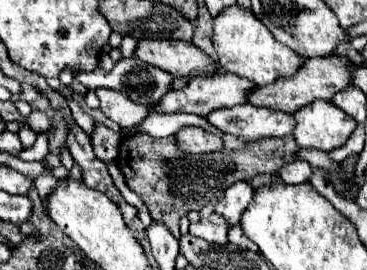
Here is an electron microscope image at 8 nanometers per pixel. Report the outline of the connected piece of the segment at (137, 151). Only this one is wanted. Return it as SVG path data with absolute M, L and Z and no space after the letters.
M133 134L121 140L117 164L127 180L127 186L143 198L153 220L161 220L177 238L179 220L189 210L201 210L211 196L225 192L235 182L249 180L257 174L275 174L281 166L297 160L299 146L293 136L281 140L253 140L241 150L211 152L211 154L185 154L169 138L153 138L147 134Z

